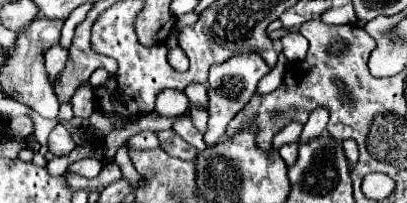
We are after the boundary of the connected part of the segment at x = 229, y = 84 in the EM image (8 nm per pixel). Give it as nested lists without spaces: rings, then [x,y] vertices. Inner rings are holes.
[[[240,53],[240,55],[234,55],[234,57],[230,57],[228,61],[224,61],[220,65],[210,67],[210,77],[208,77],[208,111],[210,111],[210,119],[208,119],[208,127],[206,127],[206,133],[204,133],[206,145],[214,145],[216,141],[220,141],[224,137],[226,125],[252,99],[258,81],[266,73],[270,73],[270,67],[264,63],[264,59],[258,53]]]

